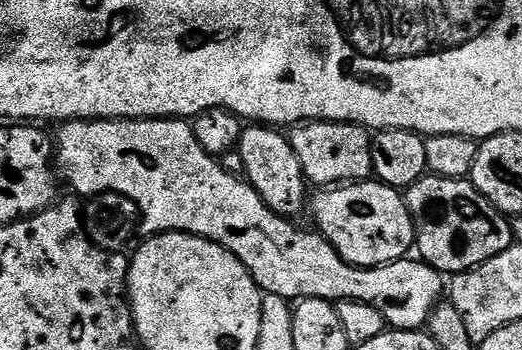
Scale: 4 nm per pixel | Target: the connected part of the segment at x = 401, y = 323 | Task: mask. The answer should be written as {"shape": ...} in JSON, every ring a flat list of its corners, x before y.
{"shape":[[188,119,71,120,58,128,61,129,57,136,55,132,55,168,64,183,66,180,85,198,114,192,135,202,142,237,157,236,161,232,186,232,223,246,243,262,262,293,278,295,288,302,311,298,330,302,363,302,367,306,375,306,390,329,403,332,424,329,429,323,429,315,442,299,442,273,430,264,417,258,406,258,381,264,378,268,356,268,346,262,324,236,312,231,300,232,292,219,276,216,251,185,240,175,223,170,220,159,209,156,207,150,195,142,193,125]]}

